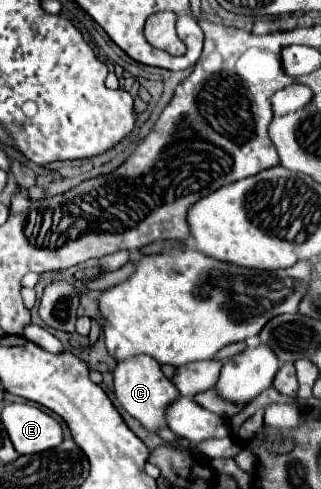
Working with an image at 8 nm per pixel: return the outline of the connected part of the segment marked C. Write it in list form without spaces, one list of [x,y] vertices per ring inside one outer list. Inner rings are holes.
[[[132,357],[130,361],[118,361],[114,369],[114,393],[120,405],[126,413],[130,413],[134,419],[138,419],[148,431],[156,431],[158,427],[166,427],[164,421],[164,407],[172,403],[176,397],[180,397],[178,389],[170,385],[170,379],[164,377],[160,371],[158,361],[152,357]]]

